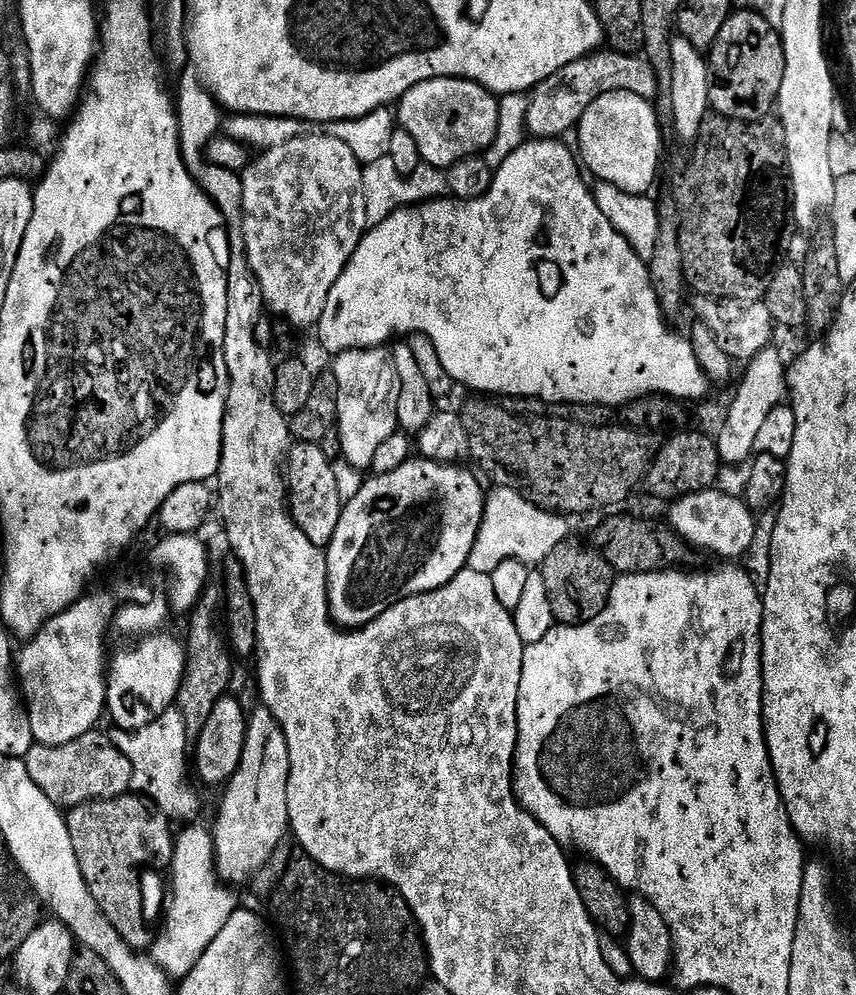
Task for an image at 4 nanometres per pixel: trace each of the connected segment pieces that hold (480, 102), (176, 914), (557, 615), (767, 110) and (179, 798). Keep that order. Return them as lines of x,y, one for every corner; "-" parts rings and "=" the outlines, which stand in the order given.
438,76
400,97
398,124
418,142
423,163
447,170
460,160
470,160
488,151
499,132
499,106
499,99
473,80
=
199,824
187,825
181,833
177,833
173,843
172,863
172,902
168,908
166,922
162,934
153,939
150,946
150,955
155,964
167,972
171,977
183,978
197,965
198,959
202,958
219,931
229,921
230,914
236,911
238,901
235,900
232,891
224,885
216,875
216,851
213,846
211,831
=
565,542
550,550
550,554
539,569
546,582
546,594
550,594
553,621
560,626
585,624
598,618
618,579
617,573
612,571
606,558
602,558
602,554
595,548
587,543
584,543
585,545
572,543
=
747,10
733,11
728,17
722,34
718,34
716,45
707,57
710,82
710,108
715,115
725,116
727,120
740,120
743,124
754,124
767,120
773,115
780,99
780,87
784,72
780,69
780,59
784,56
784,37
777,25
771,24
765,16
=
175,706
167,708
158,718
154,718
154,722
138,730
128,732
124,728
113,727
110,735
114,746
130,758
133,793
148,797
168,815
169,821
192,822
197,819
195,816
200,812
200,800
182,786
184,770
190,766
190,737
186,734
182,714

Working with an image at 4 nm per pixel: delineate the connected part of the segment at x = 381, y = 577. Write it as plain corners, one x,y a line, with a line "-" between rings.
411,458
390,473
373,475
371,478
365,479
362,490
358,490
357,496
344,504
344,513
340,515
338,530
334,530
334,538
329,542
326,549
328,558
328,612
332,616
333,624
344,630
362,629
370,622
374,622
374,618
378,618
386,610
390,610
390,606
394,606
411,596
438,590
449,584
459,572
463,572
468,567
470,550
474,550
474,538
478,538
478,526
482,526
486,488
480,485
481,477
475,471
472,471
473,473
467,472
466,469
460,467
464,466
459,463
440,464
437,460

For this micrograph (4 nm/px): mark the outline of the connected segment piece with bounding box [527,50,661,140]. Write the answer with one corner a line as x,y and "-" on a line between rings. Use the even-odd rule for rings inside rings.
615,50
599,51
597,54
589,55
583,60
575,60
559,68
550,78
546,78
541,84
536,85
528,101
527,131
533,137
542,140
563,137
563,132
568,132
577,127
580,121
588,115
588,107
602,94
611,92
625,92
626,94
638,94
638,98
652,102
661,95
660,83
656,77
654,66
643,55
625,54

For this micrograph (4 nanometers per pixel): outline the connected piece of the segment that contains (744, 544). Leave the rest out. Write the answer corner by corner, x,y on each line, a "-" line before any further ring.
711,488
698,494
683,496
671,503
669,527
689,547
702,552
706,550
724,558
738,558
744,555
756,538
756,522
751,508
736,497

